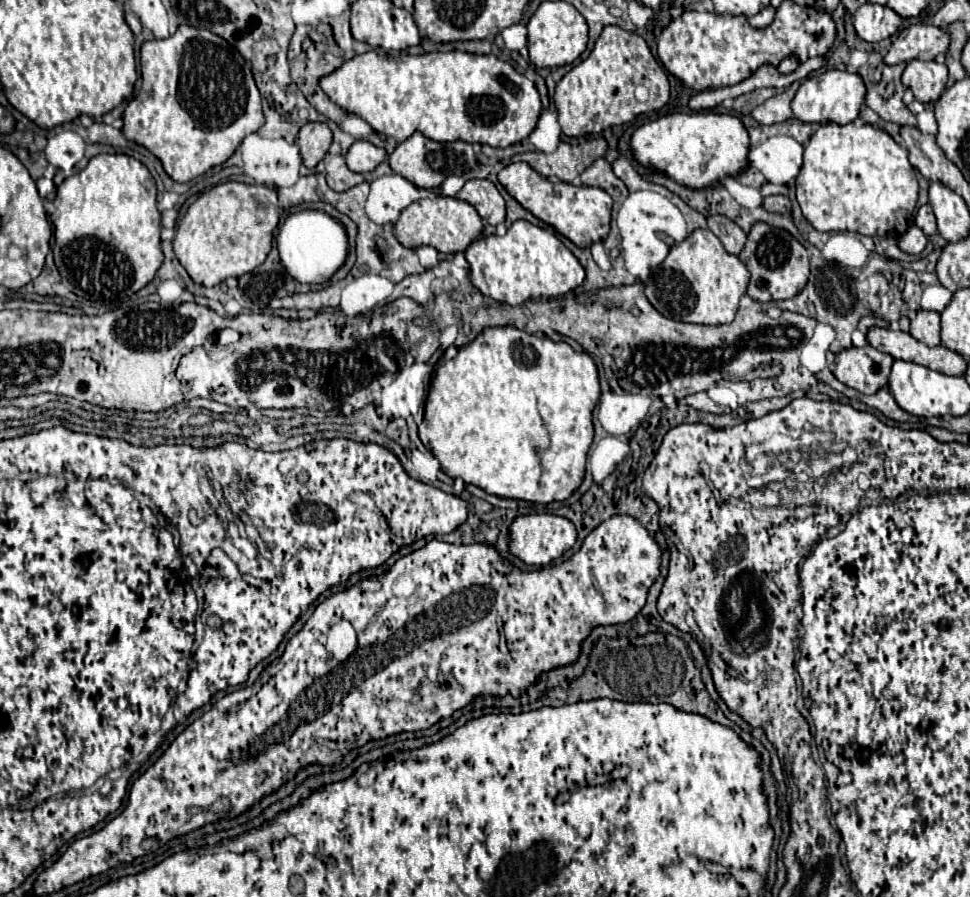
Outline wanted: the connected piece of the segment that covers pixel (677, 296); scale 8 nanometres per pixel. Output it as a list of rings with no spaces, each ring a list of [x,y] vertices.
[[[695,230],[683,242],[671,246],[665,262],[651,272],[645,282],[645,296],[665,318],[719,326],[733,322],[739,298],[745,294],[747,284],[747,266],[737,256],[725,252],[721,240],[711,230]]]

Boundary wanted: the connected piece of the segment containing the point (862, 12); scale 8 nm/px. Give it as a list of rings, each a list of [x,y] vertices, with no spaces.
[[[869,2],[853,14],[855,30],[865,42],[881,42],[885,38],[891,38],[899,30],[901,22],[903,18],[891,8]]]

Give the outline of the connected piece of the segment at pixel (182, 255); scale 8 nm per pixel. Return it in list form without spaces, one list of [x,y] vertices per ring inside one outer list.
[[[223,182],[203,192],[177,224],[173,252],[191,280],[201,286],[217,286],[223,280],[255,270],[265,262],[273,230],[279,222],[277,192],[269,186]]]

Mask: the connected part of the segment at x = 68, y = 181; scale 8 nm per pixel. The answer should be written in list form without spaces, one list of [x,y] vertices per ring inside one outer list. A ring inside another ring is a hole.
[[[97,154],[89,164],[65,178],[57,186],[53,200],[55,210],[51,222],[55,228],[53,258],[61,274],[61,282],[79,298],[103,304],[115,304],[135,296],[145,284],[149,284],[163,262],[159,230],[161,214],[155,204],[155,180],[149,170],[135,158],[125,154]]]

